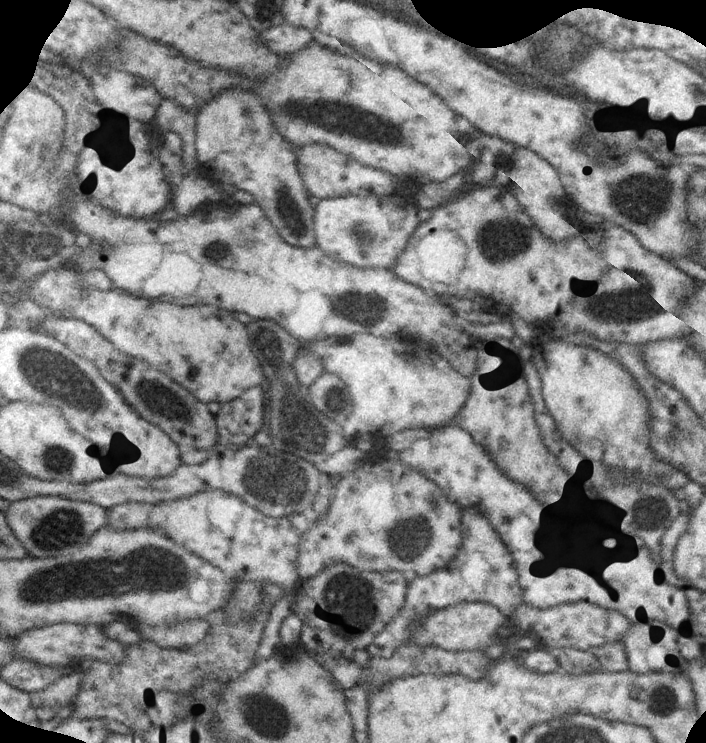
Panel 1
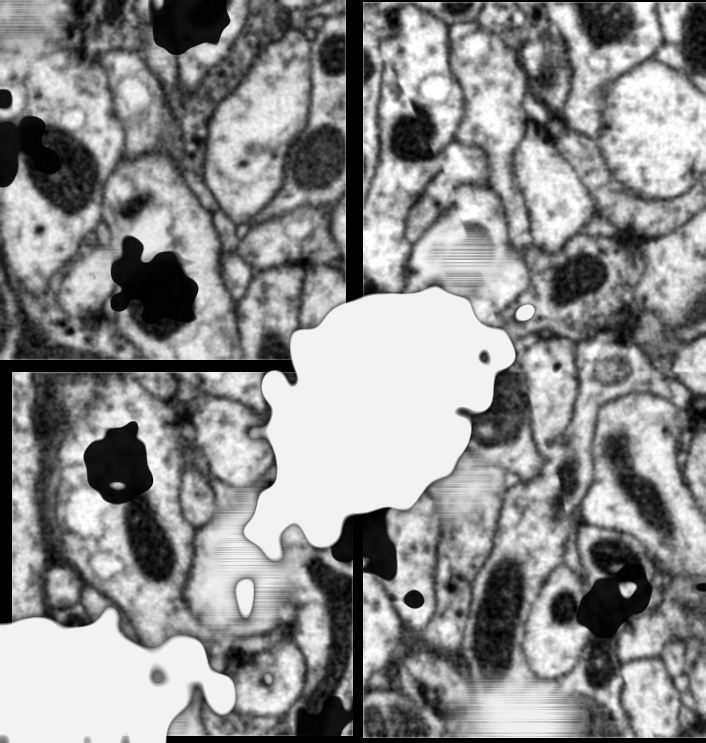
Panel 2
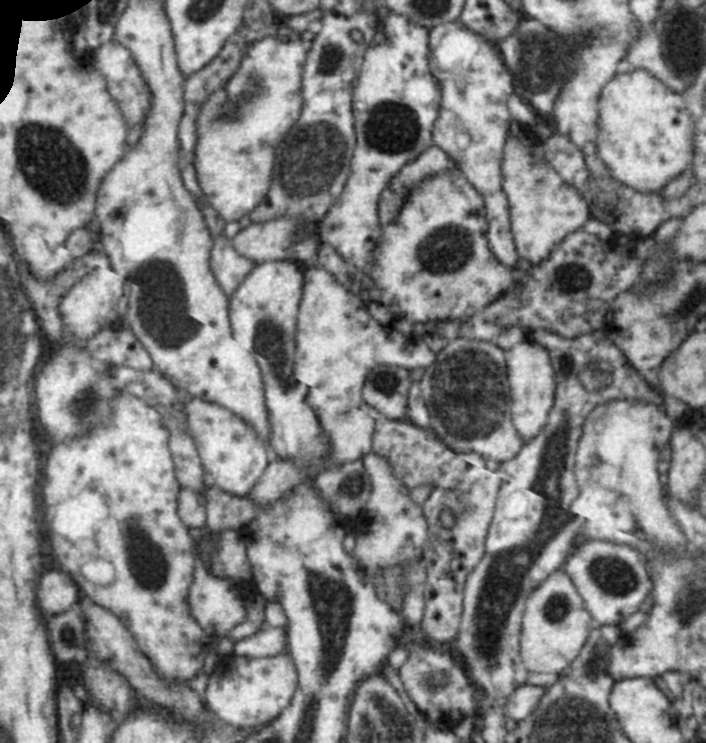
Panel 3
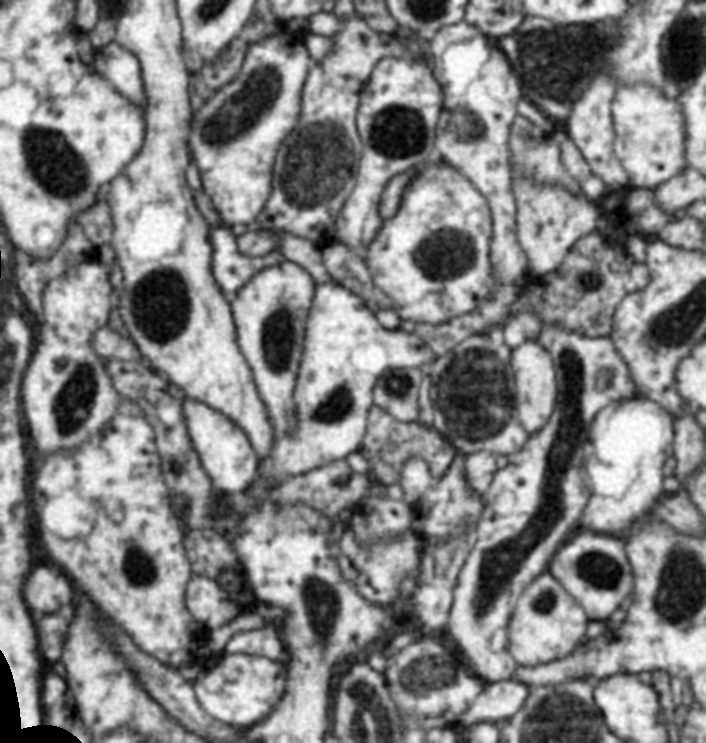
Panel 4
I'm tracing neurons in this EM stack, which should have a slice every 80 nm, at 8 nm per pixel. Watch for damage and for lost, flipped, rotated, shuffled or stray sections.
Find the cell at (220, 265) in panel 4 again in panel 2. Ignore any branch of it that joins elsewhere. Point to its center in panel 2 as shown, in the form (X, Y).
(237, 273)

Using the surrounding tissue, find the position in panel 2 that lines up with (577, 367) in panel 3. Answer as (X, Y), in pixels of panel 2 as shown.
(592, 365)

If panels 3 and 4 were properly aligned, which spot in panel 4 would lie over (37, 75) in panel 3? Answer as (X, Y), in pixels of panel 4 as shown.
(45, 79)

